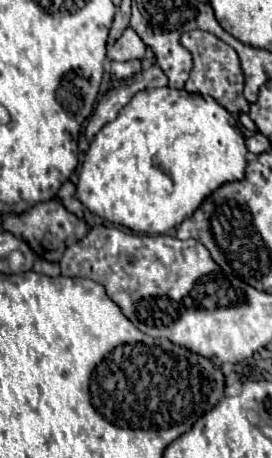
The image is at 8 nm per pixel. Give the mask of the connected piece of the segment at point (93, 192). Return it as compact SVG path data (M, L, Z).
M169 87L145 89L135 93L117 119L101 127L91 141L79 173L77 199L101 219L129 227L135 233L167 233L185 217L191 217L211 191L223 183L243 179L245 155L247 147L237 121L213 97Z

